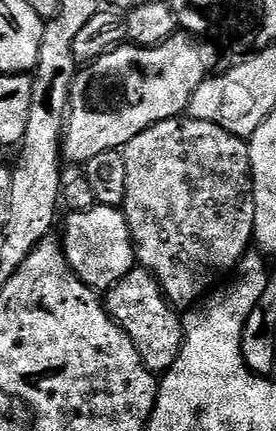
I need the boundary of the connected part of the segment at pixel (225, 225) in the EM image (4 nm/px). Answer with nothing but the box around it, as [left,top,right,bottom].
[122,116,256,307]

